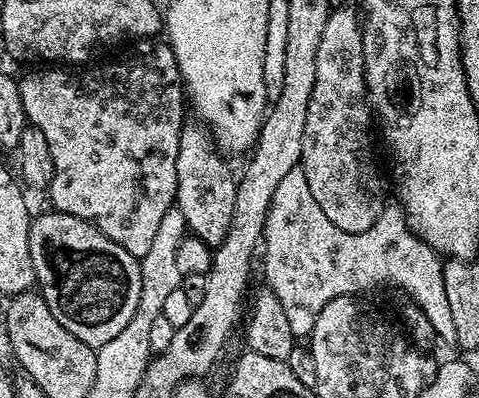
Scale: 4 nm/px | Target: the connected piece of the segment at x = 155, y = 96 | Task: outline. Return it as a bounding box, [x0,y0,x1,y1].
[18,41,184,261]

